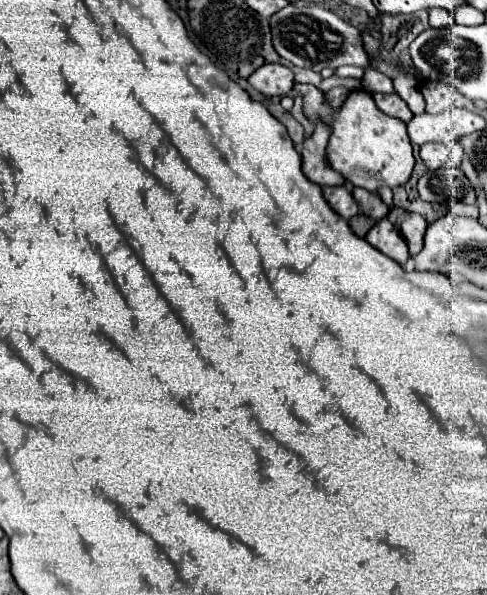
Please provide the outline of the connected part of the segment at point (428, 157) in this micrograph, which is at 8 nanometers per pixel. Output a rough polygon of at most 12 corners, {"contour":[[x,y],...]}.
{"contour":[[426,143],[420,157],[428,169],[448,163],[448,149],[442,143]]}

